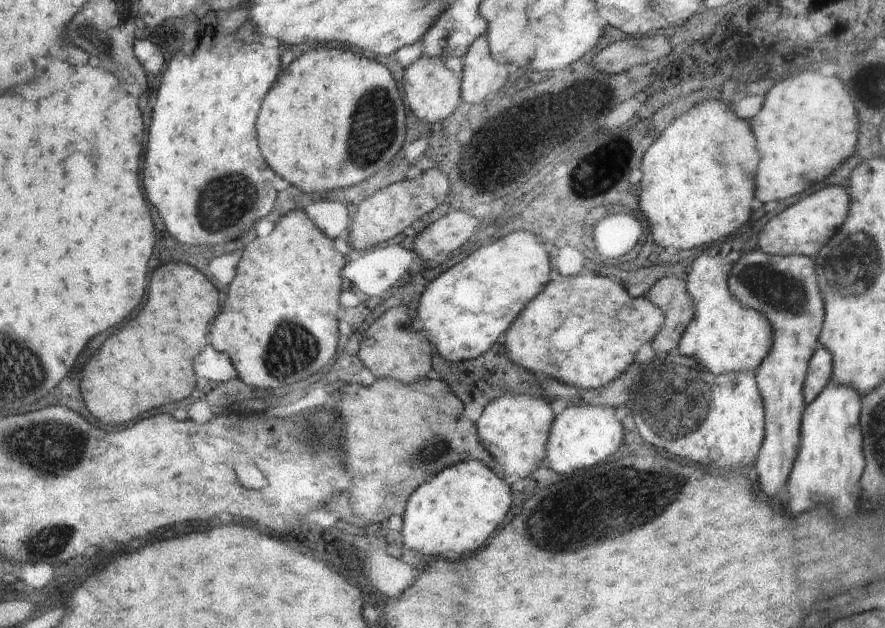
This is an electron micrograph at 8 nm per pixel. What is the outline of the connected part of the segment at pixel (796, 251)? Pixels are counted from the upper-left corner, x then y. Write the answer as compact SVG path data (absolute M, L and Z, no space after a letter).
M833 185L821 188L814 194L802 198L786 209L778 209L776 216L766 222L759 236L759 248L771 255L806 255L814 257L817 252L834 236L848 216L850 197L846 188Z

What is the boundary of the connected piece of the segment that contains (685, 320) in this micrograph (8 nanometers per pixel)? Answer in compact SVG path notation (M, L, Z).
M681 275L658 277L644 296L658 306L665 316L663 327L651 342L656 358L680 355L680 339L695 313L695 304L688 294L686 281L681 279Z

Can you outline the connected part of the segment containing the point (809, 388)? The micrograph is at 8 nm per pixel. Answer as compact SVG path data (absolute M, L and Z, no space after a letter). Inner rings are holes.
M818 345L809 360L808 372L803 384L803 395L806 404L810 404L823 388L831 384L833 373L833 358L831 352Z

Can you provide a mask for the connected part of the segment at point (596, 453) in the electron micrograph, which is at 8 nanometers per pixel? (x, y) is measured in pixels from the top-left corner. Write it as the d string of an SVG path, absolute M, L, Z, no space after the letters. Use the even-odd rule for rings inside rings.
M570 405L558 415L551 426L546 443L545 466L558 474L570 474L580 468L590 468L604 462L623 446L624 429L612 407Z

